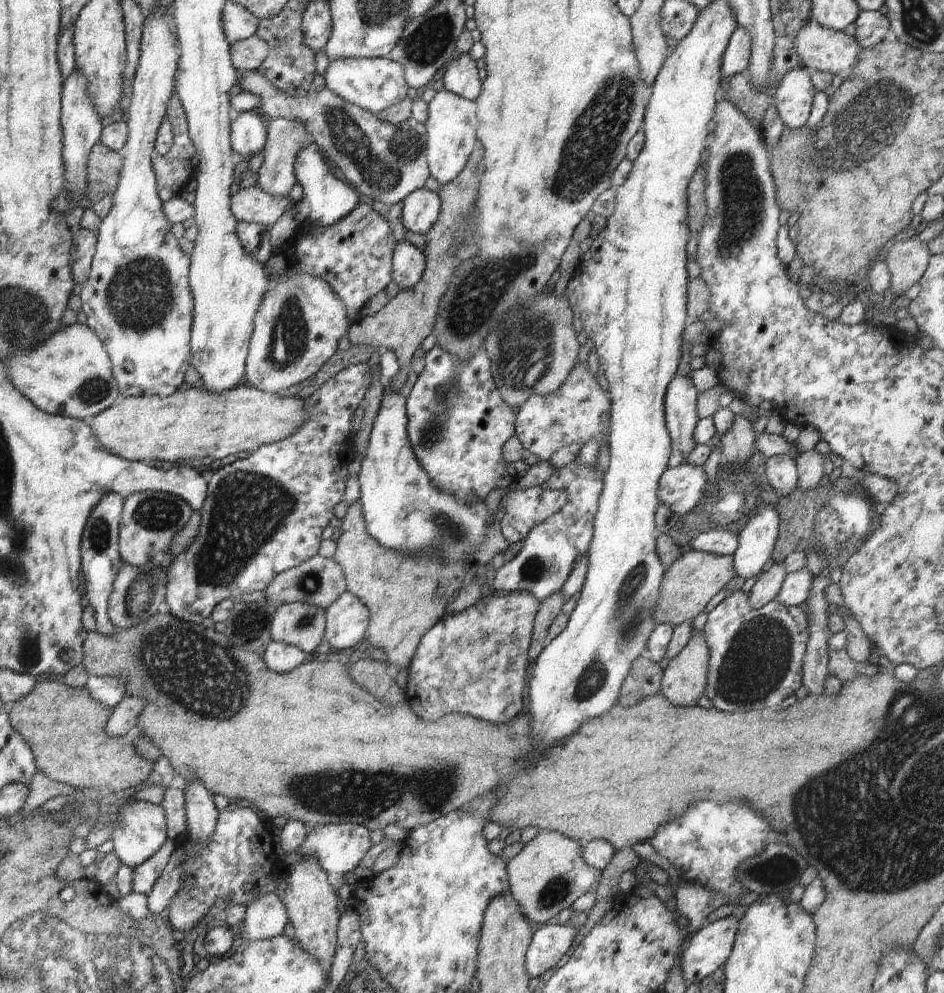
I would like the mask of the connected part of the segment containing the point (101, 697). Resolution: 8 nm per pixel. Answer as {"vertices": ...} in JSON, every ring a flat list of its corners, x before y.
{"vertices":[[89,675,85,688,103,705,113,709,124,697,127,678,124,675,97,677]]}

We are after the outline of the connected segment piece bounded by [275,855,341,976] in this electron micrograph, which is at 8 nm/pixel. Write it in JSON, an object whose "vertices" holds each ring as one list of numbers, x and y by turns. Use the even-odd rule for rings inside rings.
{"vertices":[[306,855,284,872,279,890,275,892,288,911,289,921,295,930,294,939,319,960,326,976,336,950,337,928,341,917,338,911,339,898,334,886,328,882,327,875,314,855]]}

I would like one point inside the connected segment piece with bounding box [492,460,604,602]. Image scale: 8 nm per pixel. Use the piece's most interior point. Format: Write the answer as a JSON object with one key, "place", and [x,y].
{"place":[550,549]}

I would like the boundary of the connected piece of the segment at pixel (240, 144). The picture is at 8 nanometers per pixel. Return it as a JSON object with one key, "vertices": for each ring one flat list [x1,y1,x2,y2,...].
{"vertices":[[243,111,231,121,231,147,235,158,252,158,263,150,267,137,262,114,256,111]]}

